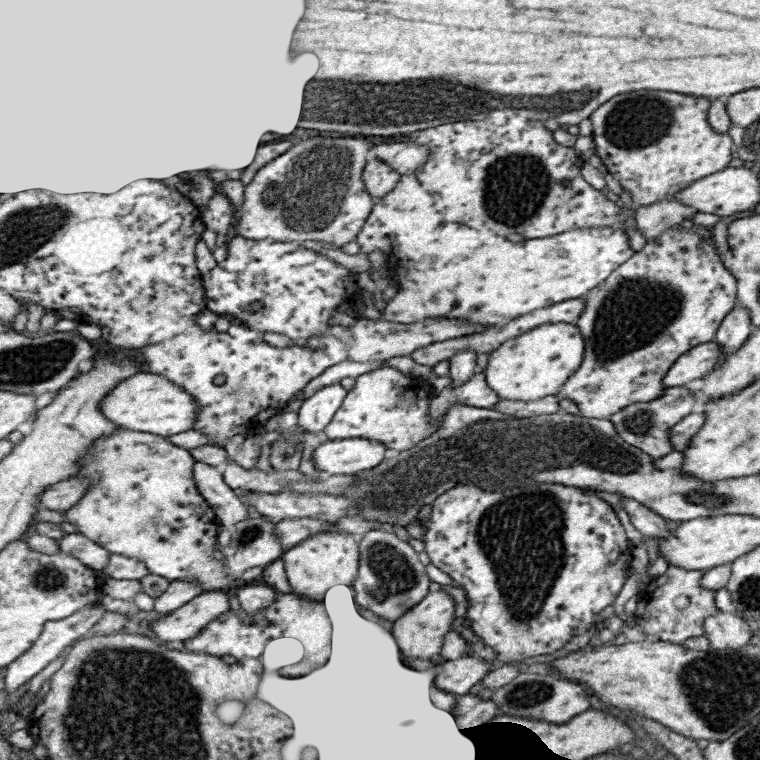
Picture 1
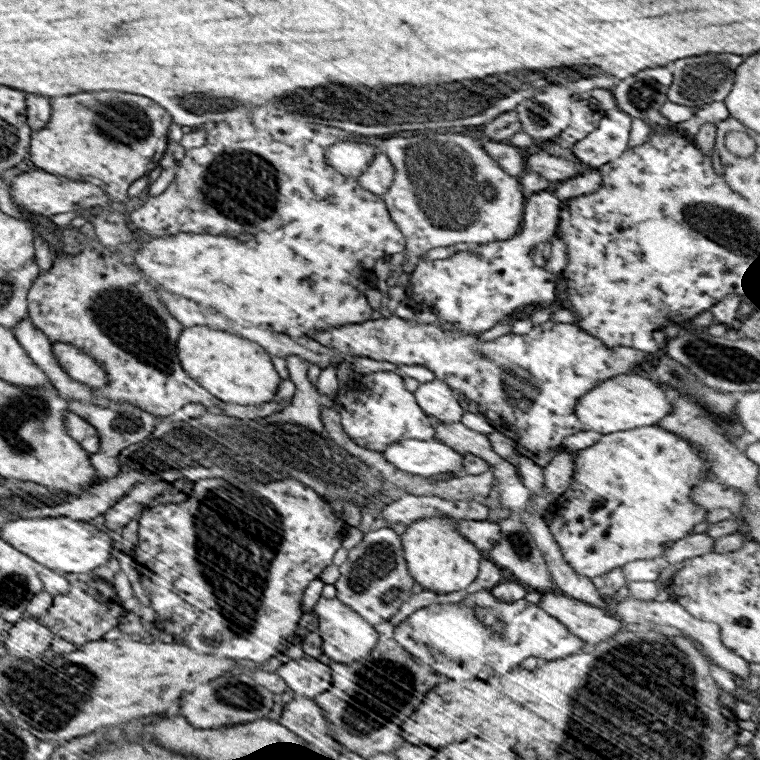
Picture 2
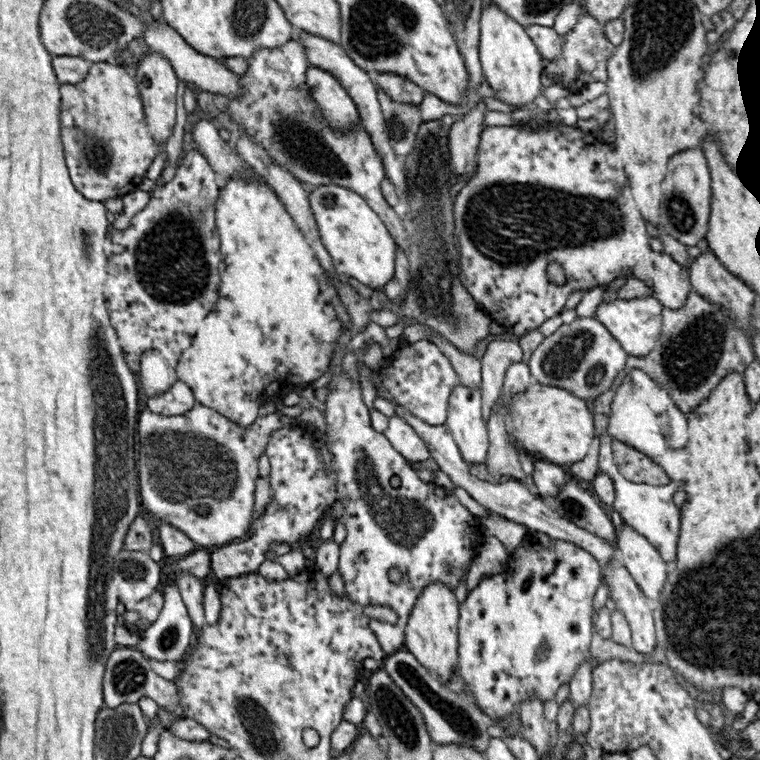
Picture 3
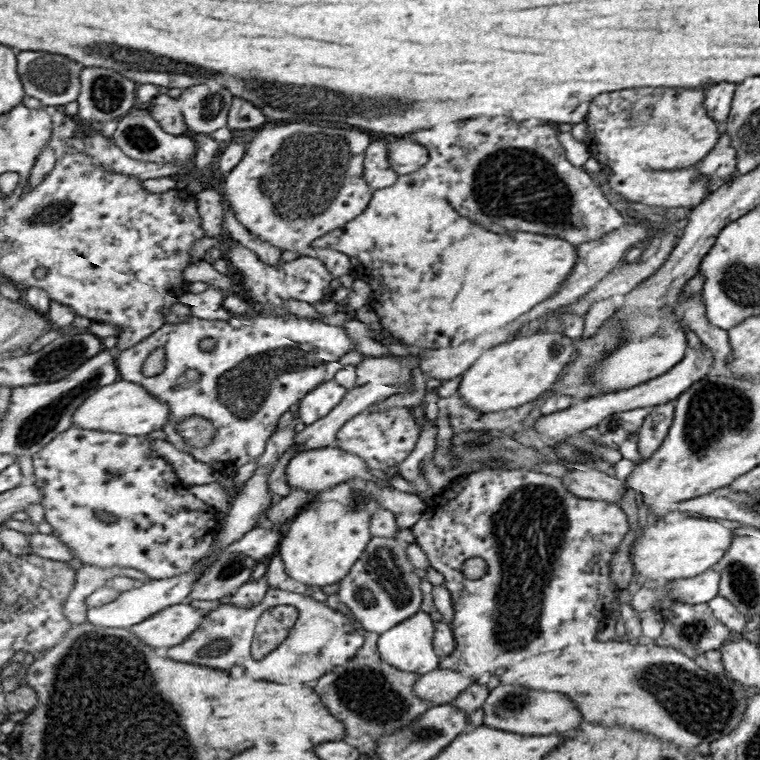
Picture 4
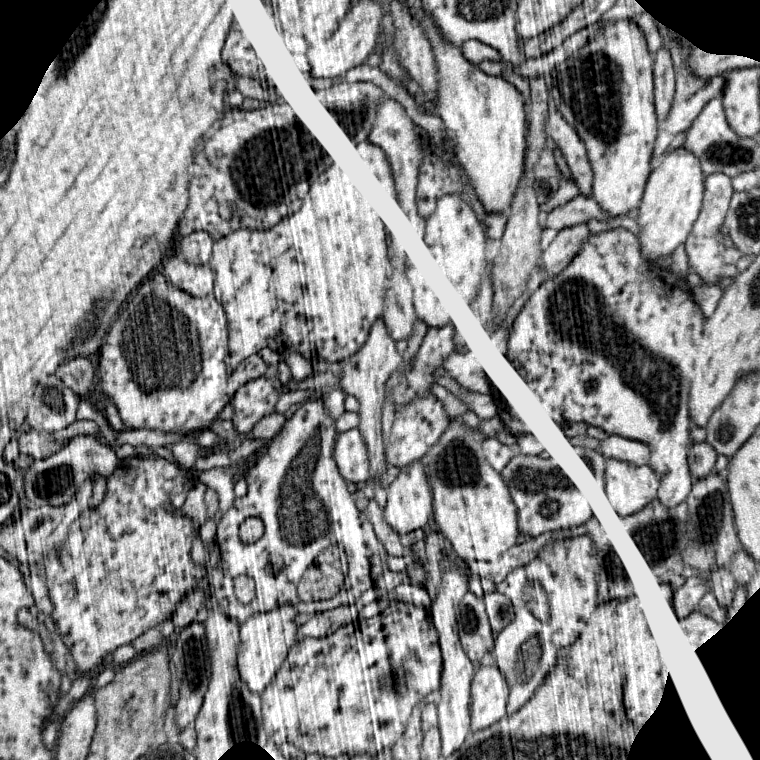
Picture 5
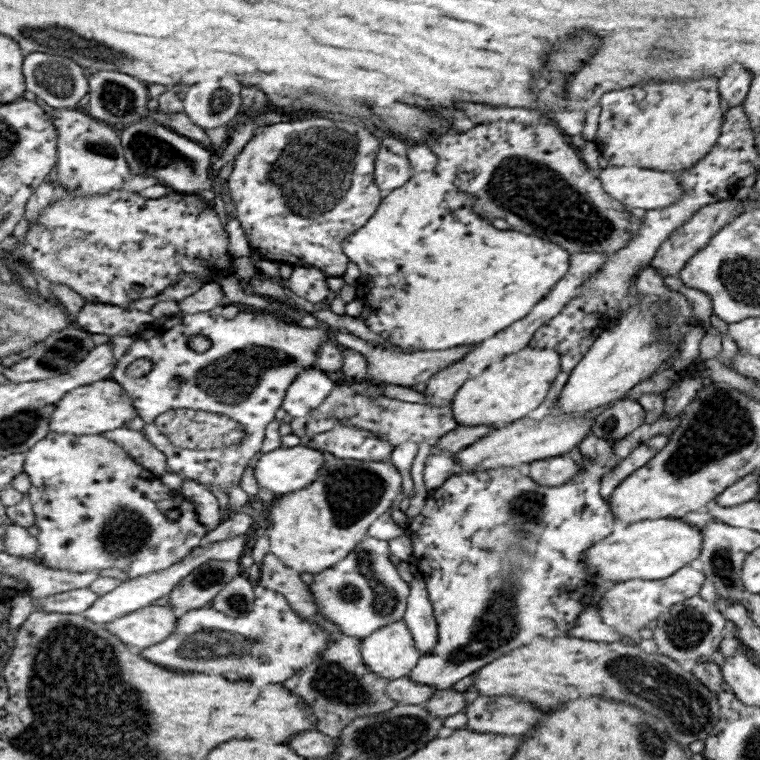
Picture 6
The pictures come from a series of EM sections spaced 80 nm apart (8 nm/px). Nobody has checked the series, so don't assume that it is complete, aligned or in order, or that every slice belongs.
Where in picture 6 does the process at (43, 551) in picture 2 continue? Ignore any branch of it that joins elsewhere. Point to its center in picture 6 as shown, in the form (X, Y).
(652, 549)

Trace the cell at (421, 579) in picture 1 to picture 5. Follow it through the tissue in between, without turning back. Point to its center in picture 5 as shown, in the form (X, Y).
(552, 493)

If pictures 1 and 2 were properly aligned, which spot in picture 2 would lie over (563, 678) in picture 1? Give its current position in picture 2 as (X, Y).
(196, 678)

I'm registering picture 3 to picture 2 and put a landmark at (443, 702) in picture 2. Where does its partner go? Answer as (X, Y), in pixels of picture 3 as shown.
(707, 407)

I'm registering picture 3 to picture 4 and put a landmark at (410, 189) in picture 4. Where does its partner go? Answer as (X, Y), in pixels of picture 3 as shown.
(189, 364)

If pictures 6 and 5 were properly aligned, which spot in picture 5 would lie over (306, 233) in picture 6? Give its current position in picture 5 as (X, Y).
(209, 381)

